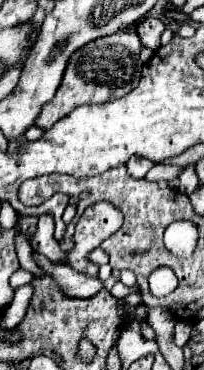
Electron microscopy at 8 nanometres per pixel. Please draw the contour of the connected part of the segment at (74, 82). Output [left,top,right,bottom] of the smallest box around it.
[35,28,141,128]

